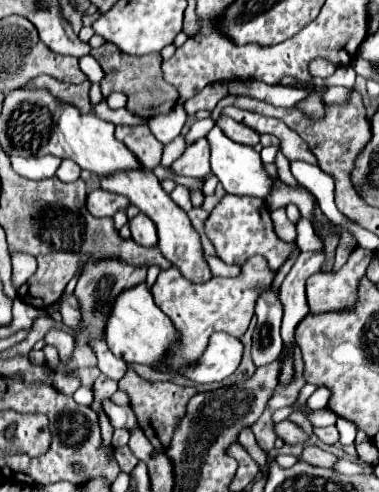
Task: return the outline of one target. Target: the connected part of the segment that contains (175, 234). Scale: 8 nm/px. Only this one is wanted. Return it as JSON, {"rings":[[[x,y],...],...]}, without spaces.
{"rings":[[[126,171],[124,175],[116,175],[116,179],[104,179],[104,183],[100,185],[102,189],[128,197],[132,205],[136,205],[144,215],[148,215],[156,223],[158,239],[160,239],[158,249],[174,267],[180,267],[180,273],[190,283],[206,283],[212,279],[212,271],[206,263],[198,231],[192,227],[188,215],[180,211],[180,207],[176,207],[176,203],[170,199],[168,193],[162,191],[162,185],[152,171]]]}

